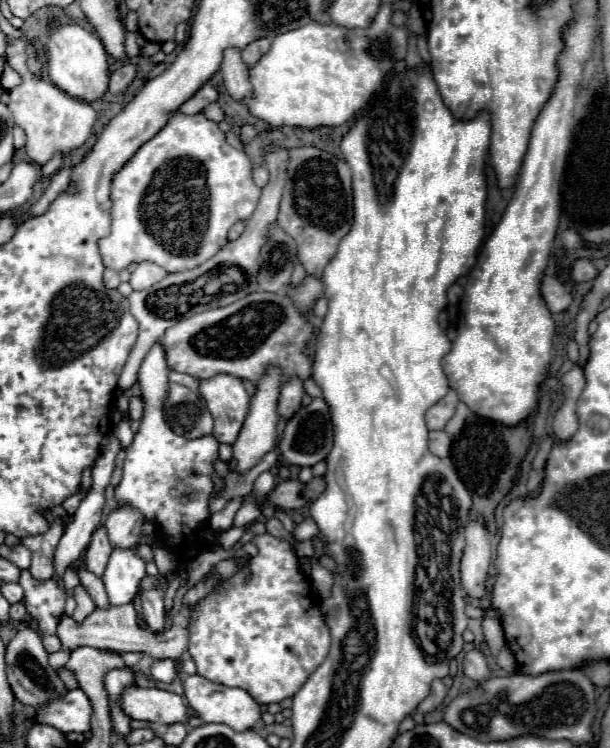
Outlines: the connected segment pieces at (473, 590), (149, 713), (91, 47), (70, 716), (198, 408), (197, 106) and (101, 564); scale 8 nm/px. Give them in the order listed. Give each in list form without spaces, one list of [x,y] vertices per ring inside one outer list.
[[[469,522],[465,538],[467,546],[461,558],[461,582],[471,598],[483,598],[487,594],[487,576],[491,566],[489,538],[479,522]]]
[[[131,686],[123,692],[121,706],[133,720],[159,722],[167,726],[189,722],[189,718],[193,716],[183,696],[159,688]]]
[[[59,24],[49,34],[45,42],[45,50],[47,50],[49,78],[63,92],[85,102],[97,102],[105,96],[107,86],[109,86],[109,74],[111,74],[109,58],[107,58],[105,46],[93,32],[81,28],[79,24]]]
[[[81,688],[69,690],[61,700],[45,704],[33,720],[55,726],[59,732],[89,732],[91,700]]]
[[[169,374],[165,418],[185,438],[201,438],[213,432],[213,418],[207,412],[207,402],[199,396],[199,382],[187,374]]]
[[[205,84],[191,100],[187,100],[179,108],[179,112],[183,112],[183,114],[199,114],[199,112],[203,112],[203,108],[207,108],[207,104],[213,104],[217,100],[219,100],[219,92],[211,84]]]
[[[99,528],[93,532],[93,538],[91,538],[91,544],[83,556],[85,564],[87,564],[87,570],[93,572],[95,576],[103,578],[103,572],[107,568],[107,560],[111,556],[113,548],[109,546],[109,538],[107,538],[107,530],[105,528]]]

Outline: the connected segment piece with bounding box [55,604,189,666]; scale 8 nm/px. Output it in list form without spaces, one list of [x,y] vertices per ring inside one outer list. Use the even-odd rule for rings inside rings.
[[[133,604],[111,606],[109,610],[95,608],[95,612],[91,612],[91,616],[87,616],[87,620],[83,620],[83,622],[77,622],[73,616],[63,614],[63,618],[59,620],[59,624],[55,628],[55,634],[59,636],[61,646],[69,652],[73,652],[79,646],[93,646],[93,648],[101,648],[101,650],[107,648],[117,654],[137,652],[137,654],[143,654],[143,656],[149,656],[155,660],[175,660],[179,666],[183,664],[183,658],[187,654],[187,644],[189,644],[189,630],[185,626],[173,624],[163,634],[153,634],[149,628],[137,626]]]

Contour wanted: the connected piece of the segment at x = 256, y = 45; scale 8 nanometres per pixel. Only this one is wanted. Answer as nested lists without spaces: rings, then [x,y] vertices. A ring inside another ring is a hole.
[[[259,38],[255,42],[251,42],[245,50],[243,50],[243,62],[247,64],[247,68],[251,68],[251,64],[257,64],[261,60],[263,54],[267,54],[267,48],[271,46],[269,38]]]

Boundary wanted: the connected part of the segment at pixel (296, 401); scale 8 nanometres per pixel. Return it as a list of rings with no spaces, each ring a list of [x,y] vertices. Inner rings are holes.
[[[291,380],[287,386],[281,388],[279,402],[277,402],[277,414],[285,420],[291,420],[291,416],[299,410],[303,398],[303,382],[301,380]]]

